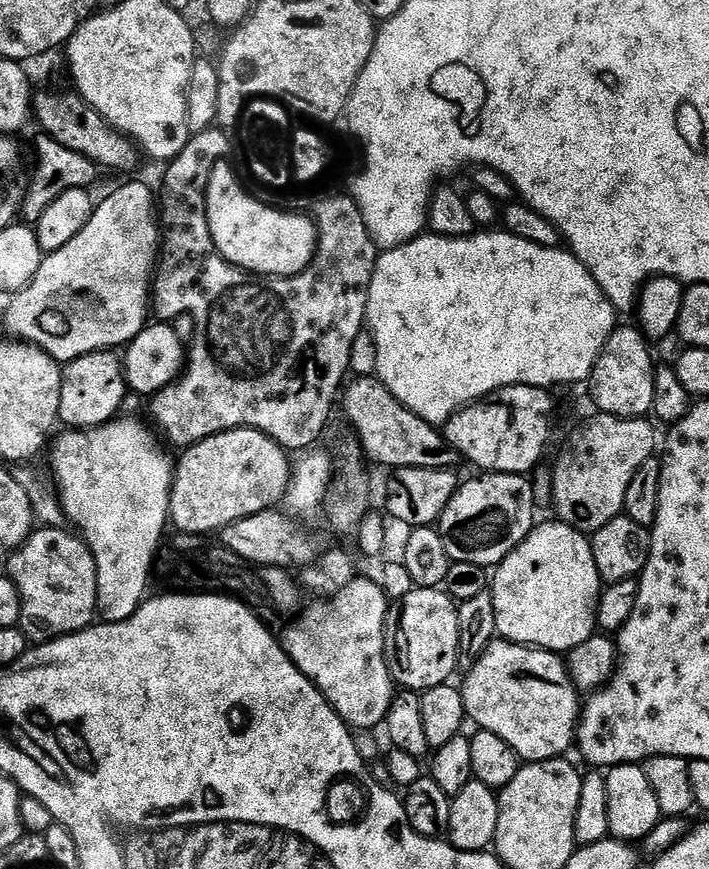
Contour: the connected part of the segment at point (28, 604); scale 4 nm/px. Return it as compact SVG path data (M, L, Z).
M40 526L33 531L25 544L11 553L6 575L18 586L22 598L22 614L19 629L33 645L46 644L59 636L69 636L89 627L97 619L96 610L96 563L92 552L79 535L64 532L63 527Z

